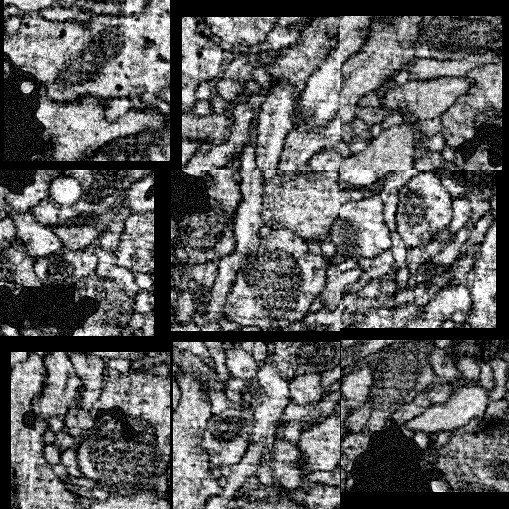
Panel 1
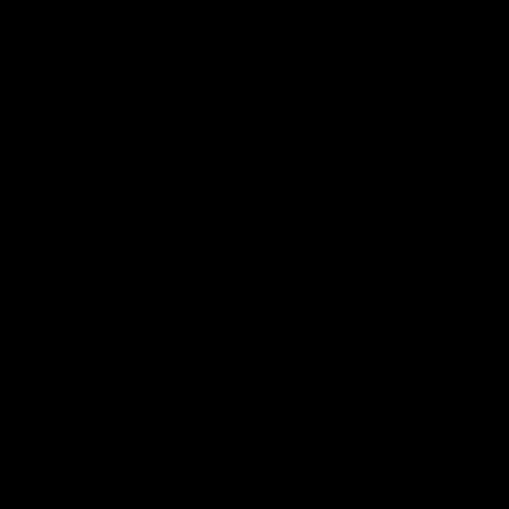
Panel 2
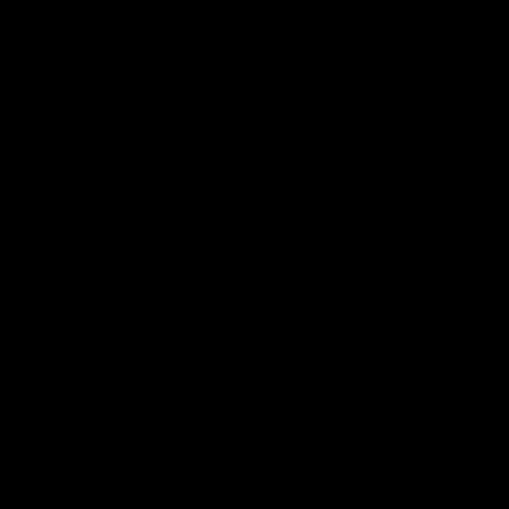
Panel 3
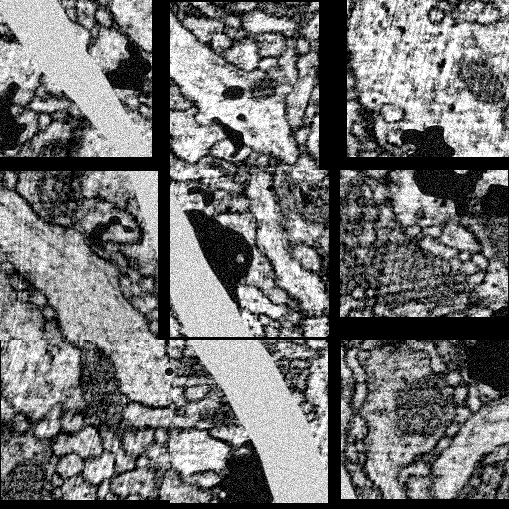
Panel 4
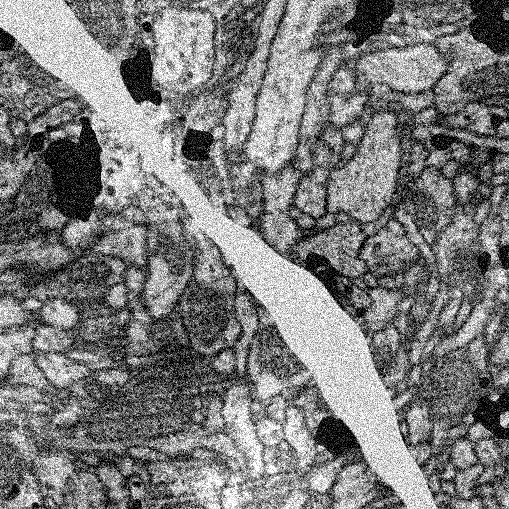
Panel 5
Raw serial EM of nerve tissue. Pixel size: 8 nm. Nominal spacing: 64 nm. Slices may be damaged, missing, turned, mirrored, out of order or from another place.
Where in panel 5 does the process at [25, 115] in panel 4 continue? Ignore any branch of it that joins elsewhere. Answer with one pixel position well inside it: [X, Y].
[416, 166]

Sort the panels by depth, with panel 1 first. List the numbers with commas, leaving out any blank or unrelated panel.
1, 5, 4

